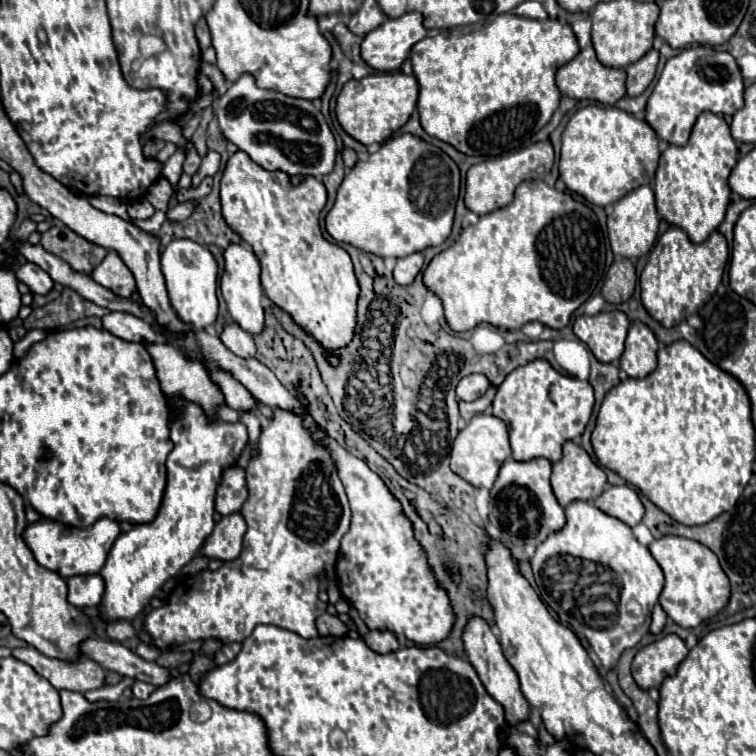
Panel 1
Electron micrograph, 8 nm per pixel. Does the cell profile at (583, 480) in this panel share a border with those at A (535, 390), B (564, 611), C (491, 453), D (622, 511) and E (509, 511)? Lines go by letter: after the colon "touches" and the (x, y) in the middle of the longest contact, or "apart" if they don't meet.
A: touches (562, 449)
B: touches (577, 500)
C: apart
D: touches (600, 493)
E: touches (553, 490)

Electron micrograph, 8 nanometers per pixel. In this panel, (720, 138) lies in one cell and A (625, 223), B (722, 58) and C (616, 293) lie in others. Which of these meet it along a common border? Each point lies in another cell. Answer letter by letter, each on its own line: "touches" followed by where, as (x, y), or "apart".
A: touches (654, 202)
B: touches (694, 123)
C: apart

